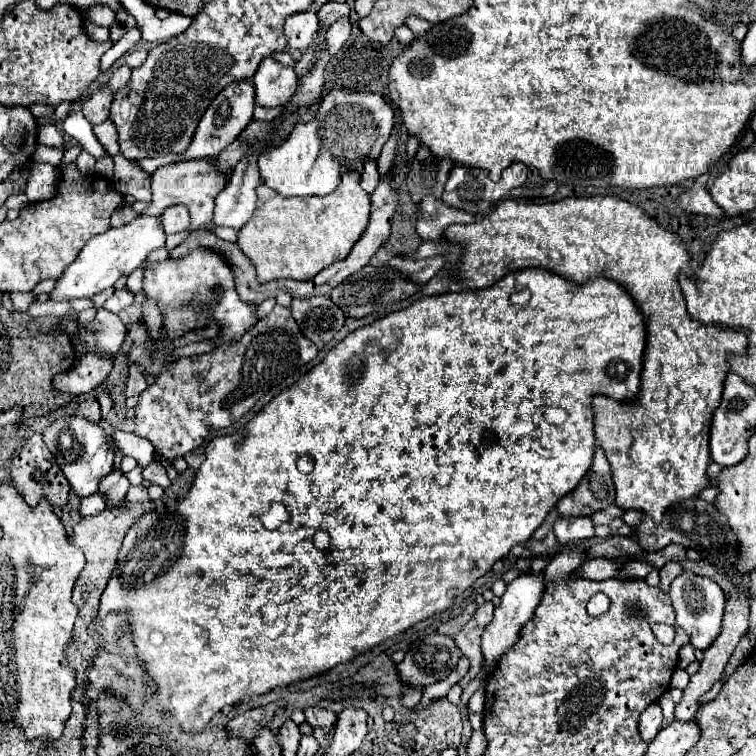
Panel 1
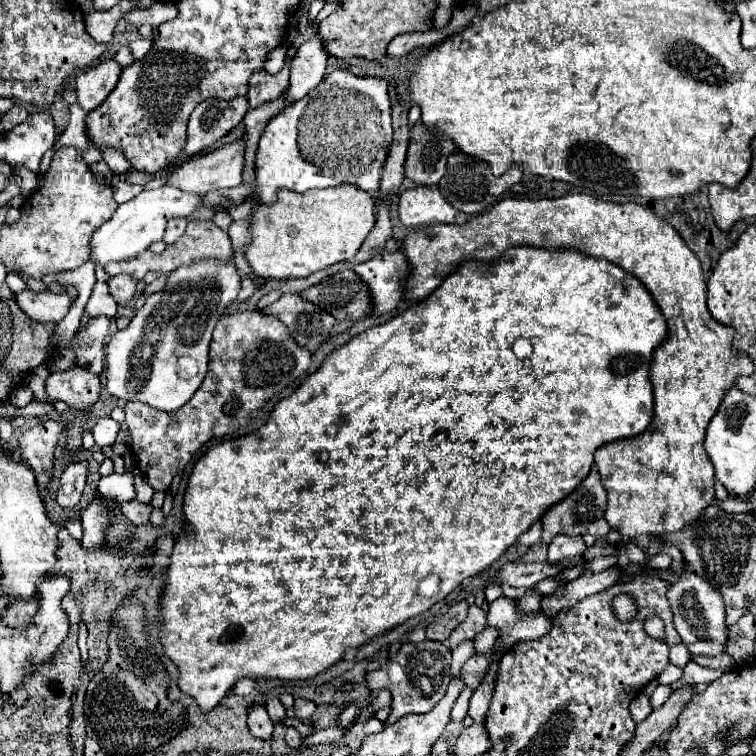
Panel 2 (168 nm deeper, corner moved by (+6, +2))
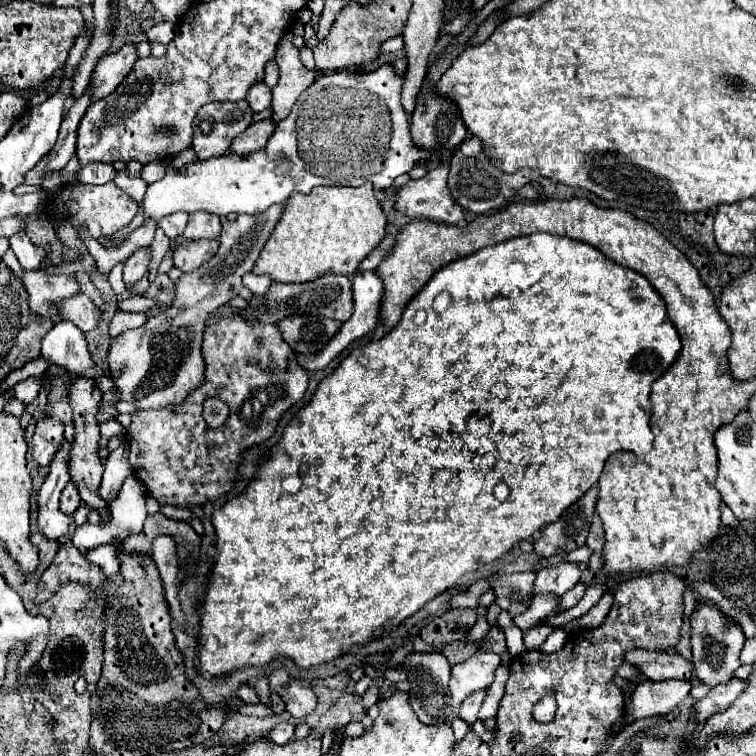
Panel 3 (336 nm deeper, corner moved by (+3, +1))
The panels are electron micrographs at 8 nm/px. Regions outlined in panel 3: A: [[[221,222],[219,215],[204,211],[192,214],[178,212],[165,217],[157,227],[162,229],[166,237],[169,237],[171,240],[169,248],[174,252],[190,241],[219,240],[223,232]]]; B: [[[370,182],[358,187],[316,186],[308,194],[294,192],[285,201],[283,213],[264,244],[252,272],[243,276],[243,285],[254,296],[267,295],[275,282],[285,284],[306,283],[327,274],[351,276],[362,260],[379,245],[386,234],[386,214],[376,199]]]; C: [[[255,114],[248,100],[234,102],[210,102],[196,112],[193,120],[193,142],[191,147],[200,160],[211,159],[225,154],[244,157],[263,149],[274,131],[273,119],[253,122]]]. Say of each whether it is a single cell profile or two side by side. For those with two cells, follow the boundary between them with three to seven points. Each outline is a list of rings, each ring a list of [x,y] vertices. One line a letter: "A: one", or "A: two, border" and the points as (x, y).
A: two, border (189, 214), (181, 234), (171, 240)
B: two, border (252, 272), (267, 274), (274, 282)
C: two, border (253, 122), (229, 144), (229, 153)

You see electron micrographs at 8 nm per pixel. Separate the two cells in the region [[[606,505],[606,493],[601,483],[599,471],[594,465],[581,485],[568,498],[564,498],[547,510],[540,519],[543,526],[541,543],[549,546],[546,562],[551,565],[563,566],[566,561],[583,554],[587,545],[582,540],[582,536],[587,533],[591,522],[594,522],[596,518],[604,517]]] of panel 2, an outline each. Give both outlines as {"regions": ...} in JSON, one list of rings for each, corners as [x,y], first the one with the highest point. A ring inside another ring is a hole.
{"regions":[[[[594,465],[587,478],[581,482],[581,485],[568,498],[564,498],[561,502],[552,506],[541,517],[540,522],[543,526],[541,543],[548,545],[558,534],[566,536],[580,535],[582,537],[587,533],[587,528],[591,525],[591,522],[594,522],[596,518],[604,517],[606,505],[606,493],[601,483],[599,471],[597,471],[596,465]]],[[[564,534],[556,535],[548,546],[546,562],[560,566],[563,566],[566,561],[583,554],[587,548],[580,535],[566,536]]]]}

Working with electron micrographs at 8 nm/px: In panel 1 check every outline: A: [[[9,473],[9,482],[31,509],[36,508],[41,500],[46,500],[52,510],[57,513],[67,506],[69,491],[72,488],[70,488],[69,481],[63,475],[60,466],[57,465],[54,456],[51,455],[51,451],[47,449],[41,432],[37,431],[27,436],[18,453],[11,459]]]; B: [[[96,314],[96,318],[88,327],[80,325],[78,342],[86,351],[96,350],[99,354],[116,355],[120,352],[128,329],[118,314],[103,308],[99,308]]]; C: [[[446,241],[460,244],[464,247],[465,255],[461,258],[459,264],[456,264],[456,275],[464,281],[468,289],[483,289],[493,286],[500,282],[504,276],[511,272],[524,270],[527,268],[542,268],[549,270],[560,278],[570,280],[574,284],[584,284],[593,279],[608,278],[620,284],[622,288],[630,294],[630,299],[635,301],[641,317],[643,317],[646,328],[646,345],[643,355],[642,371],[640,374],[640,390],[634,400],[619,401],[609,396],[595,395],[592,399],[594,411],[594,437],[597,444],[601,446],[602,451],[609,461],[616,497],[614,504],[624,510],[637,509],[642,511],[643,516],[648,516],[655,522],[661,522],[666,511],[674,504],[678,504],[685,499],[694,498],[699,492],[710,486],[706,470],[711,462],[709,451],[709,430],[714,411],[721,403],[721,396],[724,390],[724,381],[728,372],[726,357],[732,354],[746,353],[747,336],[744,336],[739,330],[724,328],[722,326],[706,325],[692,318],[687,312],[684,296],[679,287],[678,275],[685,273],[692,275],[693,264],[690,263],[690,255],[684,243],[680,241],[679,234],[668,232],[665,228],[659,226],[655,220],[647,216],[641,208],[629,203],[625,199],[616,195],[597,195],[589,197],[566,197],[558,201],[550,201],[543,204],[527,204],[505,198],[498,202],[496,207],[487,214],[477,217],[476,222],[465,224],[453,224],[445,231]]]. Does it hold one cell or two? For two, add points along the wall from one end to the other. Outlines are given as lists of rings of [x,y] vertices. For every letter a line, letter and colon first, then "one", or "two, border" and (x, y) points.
A: one
B: one
C: one

